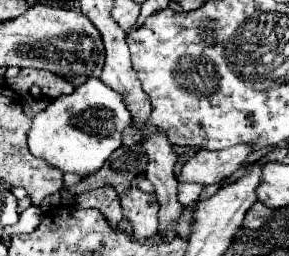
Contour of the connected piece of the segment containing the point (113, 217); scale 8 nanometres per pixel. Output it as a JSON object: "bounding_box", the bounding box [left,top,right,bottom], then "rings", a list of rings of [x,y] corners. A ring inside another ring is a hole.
{"bounding_box":[75,185,123,227],"rings":[[[103,185],[103,187],[97,187],[93,191],[77,195],[75,197],[75,207],[77,209],[87,209],[87,207],[99,209],[113,227],[123,219],[119,195],[111,185]]]}

